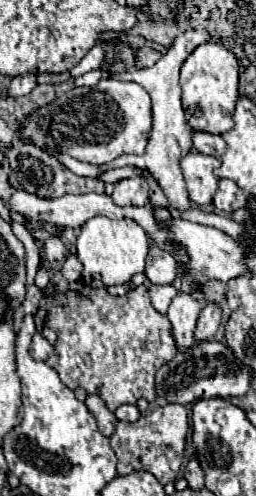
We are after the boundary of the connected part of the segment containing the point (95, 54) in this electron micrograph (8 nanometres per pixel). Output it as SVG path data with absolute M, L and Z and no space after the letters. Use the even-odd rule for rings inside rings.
M98 44L98 46L94 46L82 60L80 60L80 64L76 64L72 70L70 70L70 74L74 76L74 78L78 78L78 76L82 76L82 74L86 74L86 72L90 72L90 70L96 70L98 66L100 66L100 62L104 60L104 56L106 56L106 50Z

